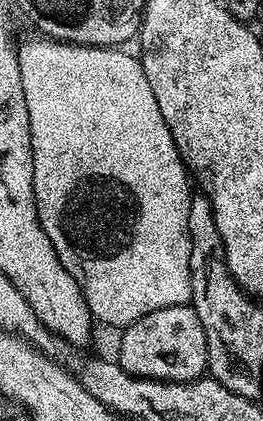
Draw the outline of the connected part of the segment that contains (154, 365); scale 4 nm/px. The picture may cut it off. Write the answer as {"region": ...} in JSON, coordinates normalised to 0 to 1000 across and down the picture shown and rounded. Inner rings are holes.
{"region":[[[711,722],[582,736],[464,781],[445,860],[490,888],[570,903],[703,912],[787,884],[787,815],[764,755]]]}

